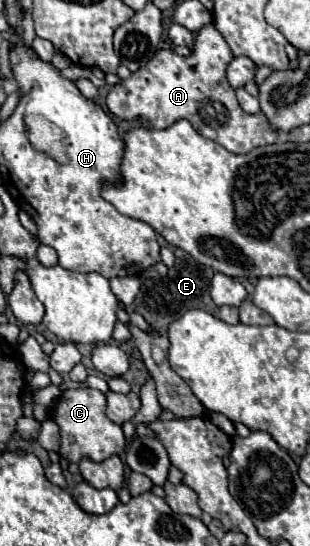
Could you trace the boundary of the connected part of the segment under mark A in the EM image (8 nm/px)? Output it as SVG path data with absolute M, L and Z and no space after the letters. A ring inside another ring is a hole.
M210 23L198 31L188 57L172 49L160 49L144 69L138 69L126 81L112 87L112 93L106 97L108 109L120 119L142 119L152 129L166 129L180 119L188 119L200 135L220 143L232 153L248 153L254 147L276 143L278 129L268 117L262 111L246 113L240 107L226 79L226 69L232 59L234 55L228 43Z

